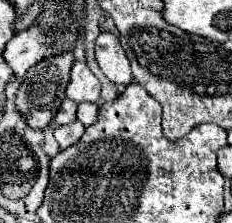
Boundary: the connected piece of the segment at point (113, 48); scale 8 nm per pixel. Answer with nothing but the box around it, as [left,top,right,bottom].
[95,33,133,85]

